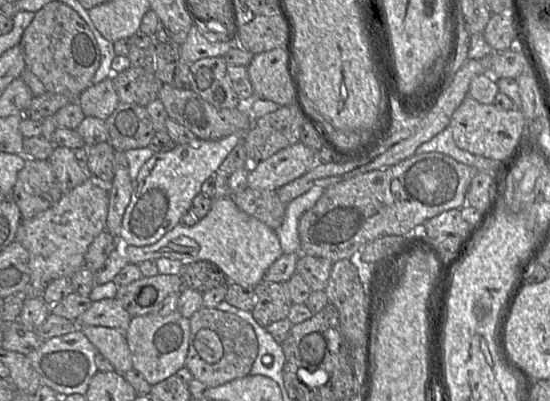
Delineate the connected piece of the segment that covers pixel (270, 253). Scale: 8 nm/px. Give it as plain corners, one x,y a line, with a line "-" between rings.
230,196
213,199
207,215
198,220
194,226
183,226
179,223
154,244
143,247
126,245
123,248
128,262
136,265
146,260
156,260
158,258
175,259
183,264
209,261
222,270
229,282
244,287
255,287
262,282
267,269
283,254
276,232
257,218
240,210

